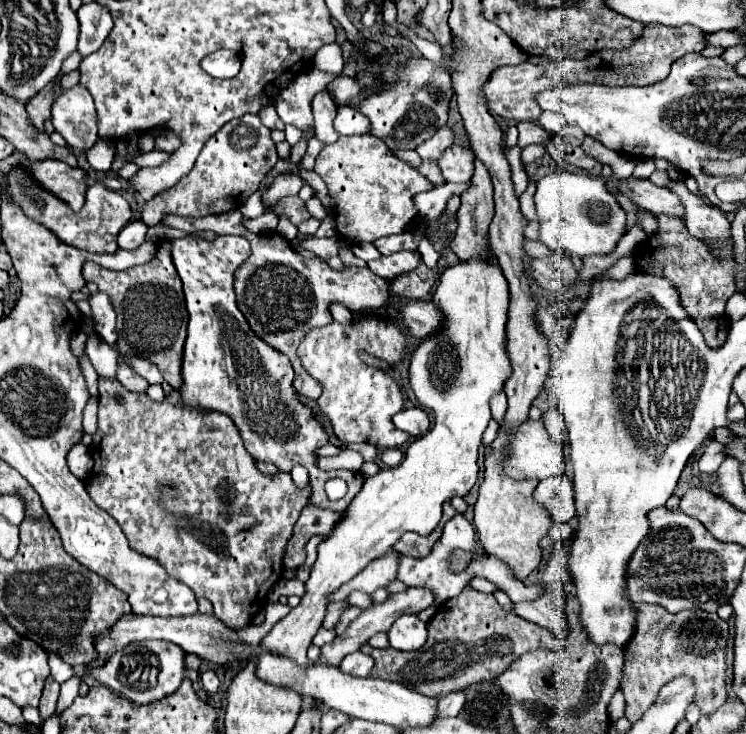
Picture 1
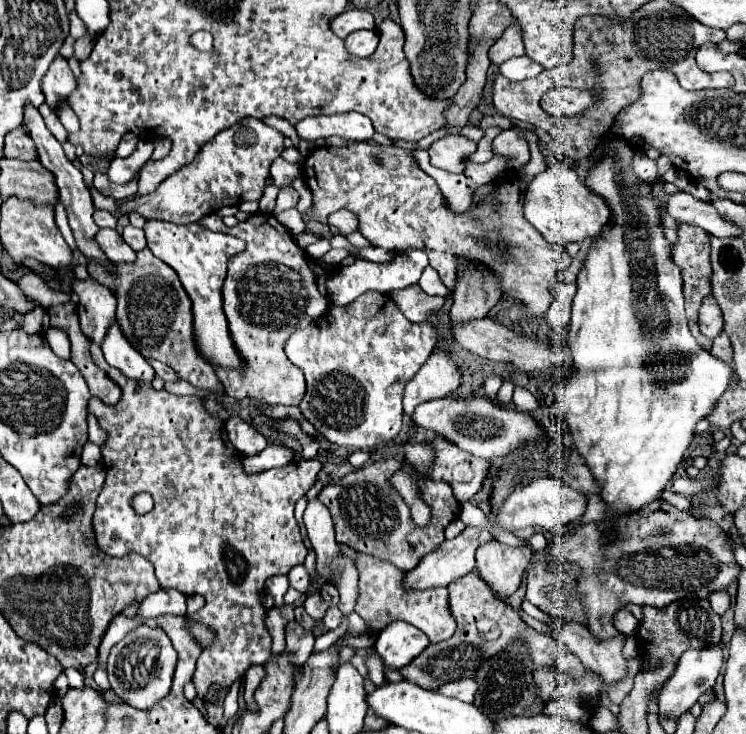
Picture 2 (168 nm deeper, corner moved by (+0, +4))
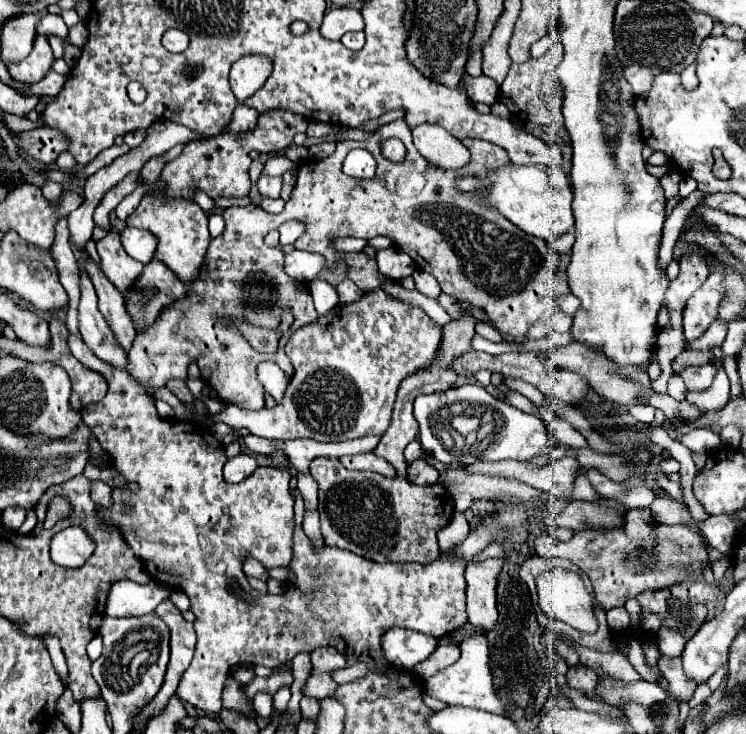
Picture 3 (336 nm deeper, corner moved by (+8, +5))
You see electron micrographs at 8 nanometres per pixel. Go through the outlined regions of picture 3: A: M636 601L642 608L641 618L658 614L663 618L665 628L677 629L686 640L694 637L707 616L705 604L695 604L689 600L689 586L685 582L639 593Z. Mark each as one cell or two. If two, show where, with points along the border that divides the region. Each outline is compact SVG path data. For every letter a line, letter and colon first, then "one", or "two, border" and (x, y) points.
A: one

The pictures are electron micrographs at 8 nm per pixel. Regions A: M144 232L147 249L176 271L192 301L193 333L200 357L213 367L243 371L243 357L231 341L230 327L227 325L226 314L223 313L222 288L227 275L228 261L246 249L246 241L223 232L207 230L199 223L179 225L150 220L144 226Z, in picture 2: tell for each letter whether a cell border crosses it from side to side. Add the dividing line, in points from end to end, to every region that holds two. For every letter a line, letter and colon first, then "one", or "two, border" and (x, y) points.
A: one

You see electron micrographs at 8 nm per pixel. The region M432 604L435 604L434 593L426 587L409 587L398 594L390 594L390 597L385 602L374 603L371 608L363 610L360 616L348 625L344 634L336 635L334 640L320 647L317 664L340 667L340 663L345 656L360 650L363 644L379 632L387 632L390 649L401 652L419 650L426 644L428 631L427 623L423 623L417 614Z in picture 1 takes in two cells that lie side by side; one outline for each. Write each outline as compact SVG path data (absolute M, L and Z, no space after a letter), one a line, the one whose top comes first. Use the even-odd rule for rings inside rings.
M409 587L398 594L390 594L385 602L373 604L371 608L363 610L360 616L348 625L344 634L336 635L330 643L320 647L320 655L317 664L322 666L340 667L340 663L348 654L352 654L360 650L360 647L368 642L372 636L379 632L387 632L394 622L401 618L403 614L418 614L428 606L435 604L435 596L433 591L426 587Z
M403 614L387 631L390 649L413 652L426 644L428 639L427 623L417 614Z

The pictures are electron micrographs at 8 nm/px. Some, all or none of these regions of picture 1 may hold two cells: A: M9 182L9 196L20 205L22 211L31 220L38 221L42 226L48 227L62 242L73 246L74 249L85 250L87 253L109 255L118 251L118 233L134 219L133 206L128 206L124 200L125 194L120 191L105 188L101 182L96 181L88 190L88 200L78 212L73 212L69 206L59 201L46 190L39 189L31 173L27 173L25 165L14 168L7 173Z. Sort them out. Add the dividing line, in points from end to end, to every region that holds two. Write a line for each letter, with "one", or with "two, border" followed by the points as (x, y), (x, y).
A: one

